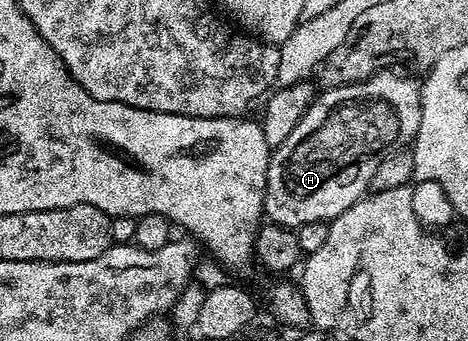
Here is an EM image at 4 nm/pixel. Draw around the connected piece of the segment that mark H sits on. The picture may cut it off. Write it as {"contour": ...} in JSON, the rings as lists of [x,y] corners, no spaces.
{"contour":[[[384,69],[369,79],[362,79],[359,83],[348,83],[345,87],[329,87],[316,94],[315,100],[311,102],[309,109],[301,117],[301,121],[297,121],[293,133],[289,133],[289,137],[285,137],[285,141],[281,141],[281,145],[272,150],[269,169],[267,170],[265,197],[263,198],[263,213],[270,222],[282,227],[297,229],[301,225],[327,223],[335,219],[341,213],[345,213],[345,209],[349,209],[349,205],[353,205],[368,194],[373,173],[377,173],[377,165],[381,165],[383,158],[394,151],[404,150],[414,140],[417,129],[421,125],[421,87],[418,82],[414,83],[409,76],[394,75],[395,73],[394,70]]]}

